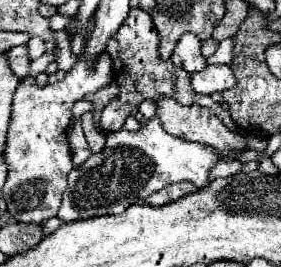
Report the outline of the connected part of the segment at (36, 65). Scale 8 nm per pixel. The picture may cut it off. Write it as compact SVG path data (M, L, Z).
M56 49L50 51L50 53L44 53L40 59L34 59L30 73L42 73L42 71L46 71L46 67L48 67L52 61L56 61Z

